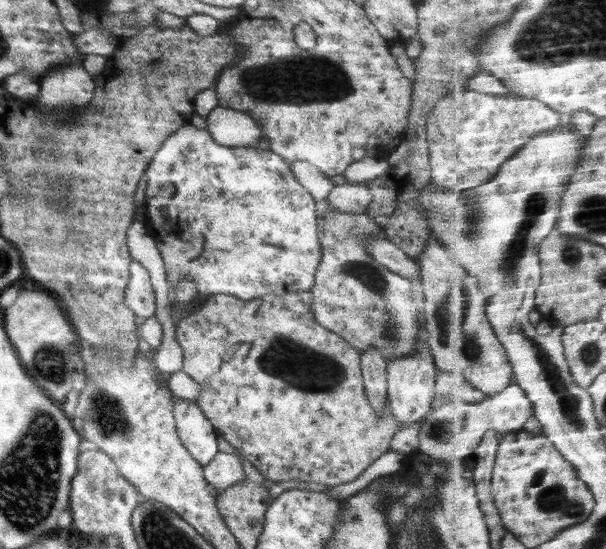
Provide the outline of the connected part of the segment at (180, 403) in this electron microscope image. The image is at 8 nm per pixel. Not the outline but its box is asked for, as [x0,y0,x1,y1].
[171,393,218,465]

